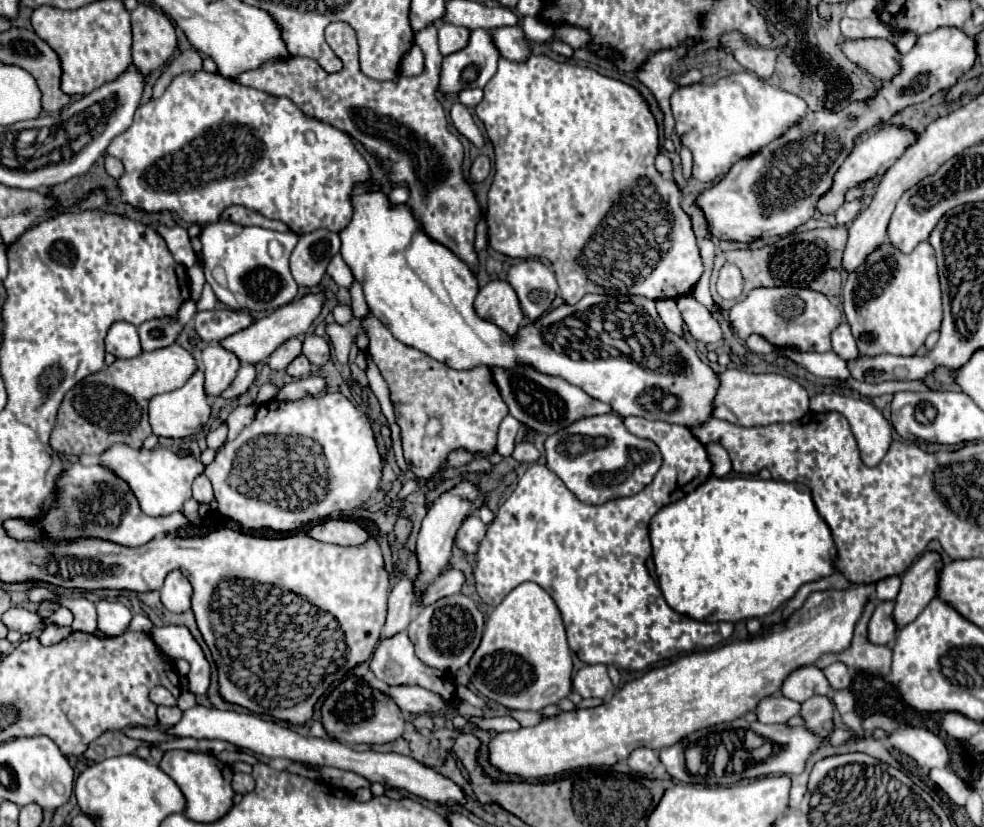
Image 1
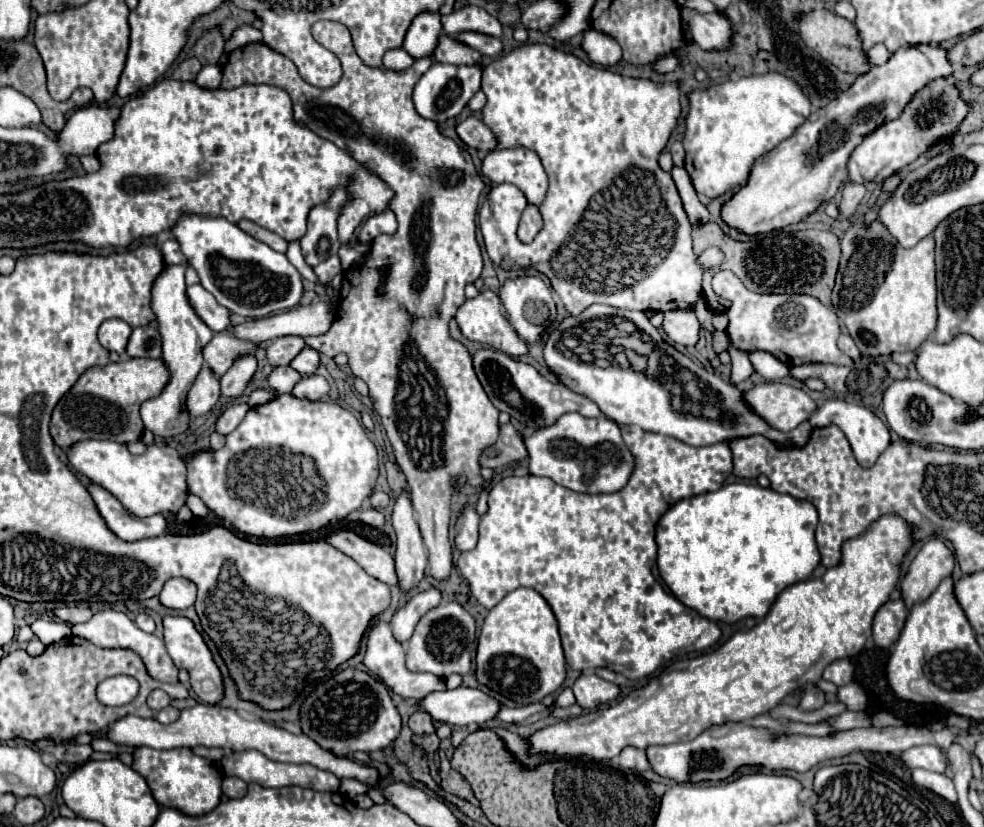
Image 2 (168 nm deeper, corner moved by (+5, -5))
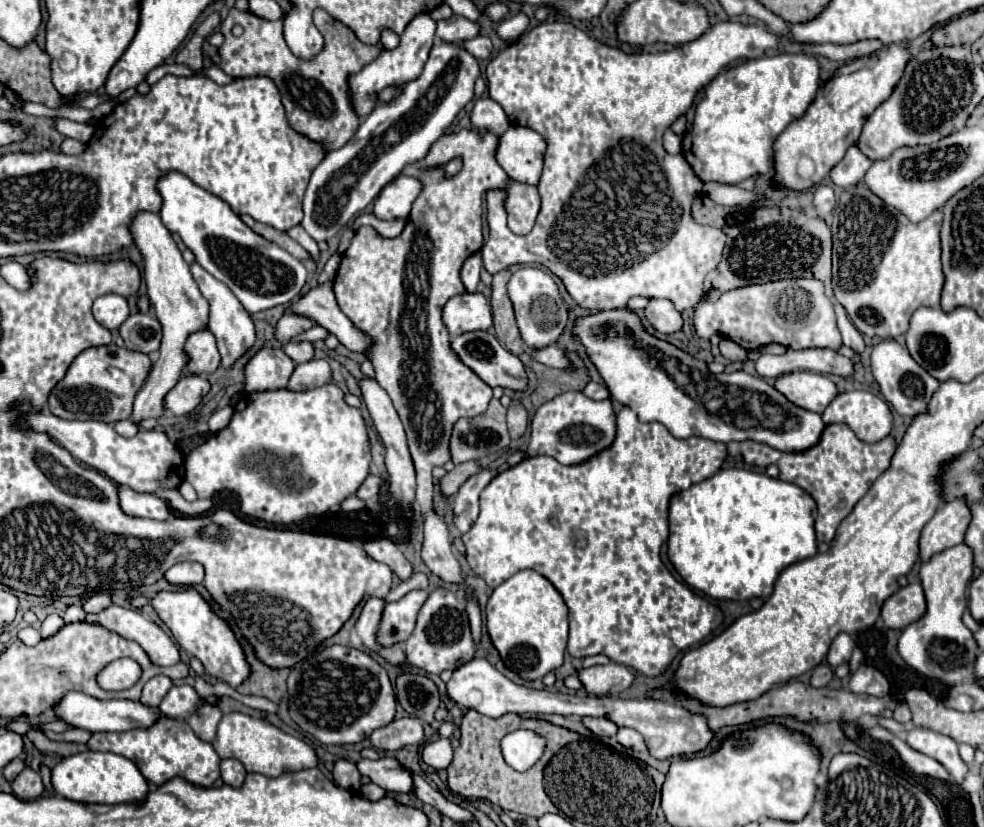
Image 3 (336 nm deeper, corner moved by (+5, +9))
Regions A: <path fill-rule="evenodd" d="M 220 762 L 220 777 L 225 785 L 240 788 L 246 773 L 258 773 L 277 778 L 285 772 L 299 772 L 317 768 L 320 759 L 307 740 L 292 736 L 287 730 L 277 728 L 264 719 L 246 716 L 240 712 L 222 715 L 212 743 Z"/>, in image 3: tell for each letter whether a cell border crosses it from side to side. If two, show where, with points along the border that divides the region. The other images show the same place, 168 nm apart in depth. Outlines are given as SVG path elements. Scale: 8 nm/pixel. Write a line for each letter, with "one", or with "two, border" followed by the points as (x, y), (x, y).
A: two, border (222, 761), (228, 757), (238, 759), (246, 772)

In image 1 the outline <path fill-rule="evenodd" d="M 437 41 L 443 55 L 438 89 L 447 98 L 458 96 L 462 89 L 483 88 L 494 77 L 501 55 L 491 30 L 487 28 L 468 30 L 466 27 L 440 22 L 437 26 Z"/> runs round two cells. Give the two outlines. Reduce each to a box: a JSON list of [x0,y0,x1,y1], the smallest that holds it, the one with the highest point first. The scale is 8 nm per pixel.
[[437,22,470,56],[438,28,500,98]]

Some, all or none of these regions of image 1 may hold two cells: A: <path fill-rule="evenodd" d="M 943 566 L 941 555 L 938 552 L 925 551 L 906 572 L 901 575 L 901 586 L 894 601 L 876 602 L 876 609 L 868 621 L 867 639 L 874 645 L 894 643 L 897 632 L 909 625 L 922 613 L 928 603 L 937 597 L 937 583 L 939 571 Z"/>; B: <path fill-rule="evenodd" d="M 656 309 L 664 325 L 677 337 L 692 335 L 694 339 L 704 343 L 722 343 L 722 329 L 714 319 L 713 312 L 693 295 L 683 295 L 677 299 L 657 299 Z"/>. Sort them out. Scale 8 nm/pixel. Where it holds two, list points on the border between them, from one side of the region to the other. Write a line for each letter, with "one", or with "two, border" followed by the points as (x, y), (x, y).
A: two, border (893, 601), (892, 620), (897, 631)
B: two, border (676, 299), (676, 306), (681, 315), (686, 335)

